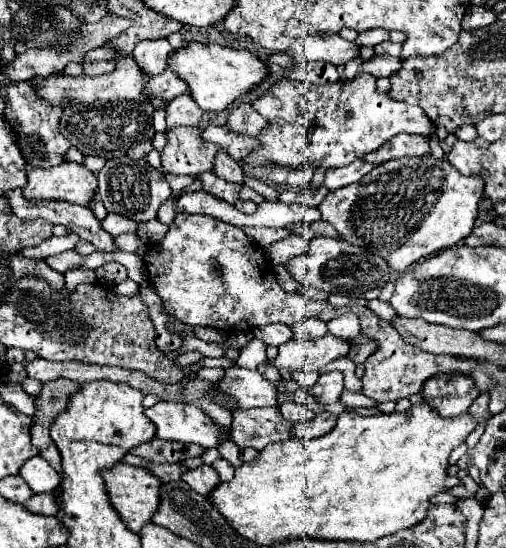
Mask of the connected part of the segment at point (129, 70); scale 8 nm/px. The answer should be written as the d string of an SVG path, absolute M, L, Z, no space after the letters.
M124 58L116 62L114 72L104 76L36 76L30 80L36 96L48 100L54 106L62 106L64 100L74 100L74 104L94 104L94 102L112 102L112 100L144 100L144 74L140 68L136 68L136 62L132 58Z

